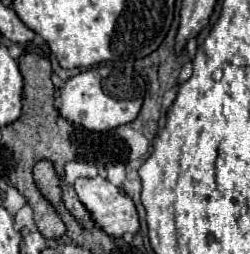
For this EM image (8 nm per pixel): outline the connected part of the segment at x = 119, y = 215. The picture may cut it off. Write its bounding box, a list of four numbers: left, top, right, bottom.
[74,177,138,237]

